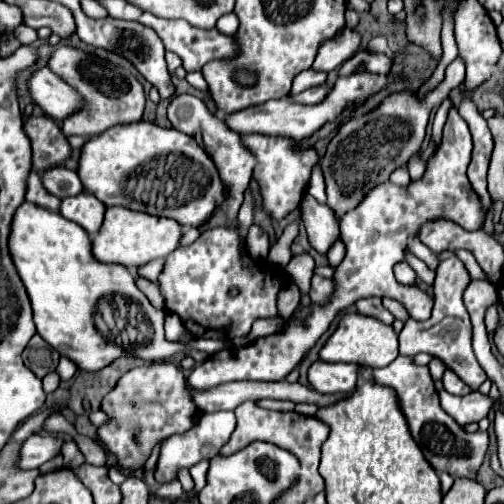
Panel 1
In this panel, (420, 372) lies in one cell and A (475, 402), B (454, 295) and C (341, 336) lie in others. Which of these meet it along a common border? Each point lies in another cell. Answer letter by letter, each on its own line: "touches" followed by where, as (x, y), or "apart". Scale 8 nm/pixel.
A: touches (448, 413)
B: touches (406, 355)
C: touches (386, 365)

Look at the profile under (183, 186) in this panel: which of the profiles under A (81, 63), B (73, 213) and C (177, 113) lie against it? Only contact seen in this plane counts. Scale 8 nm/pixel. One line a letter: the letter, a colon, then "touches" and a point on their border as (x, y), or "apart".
A: touches (113, 126)
B: touches (96, 197)
C: touches (212, 158)

